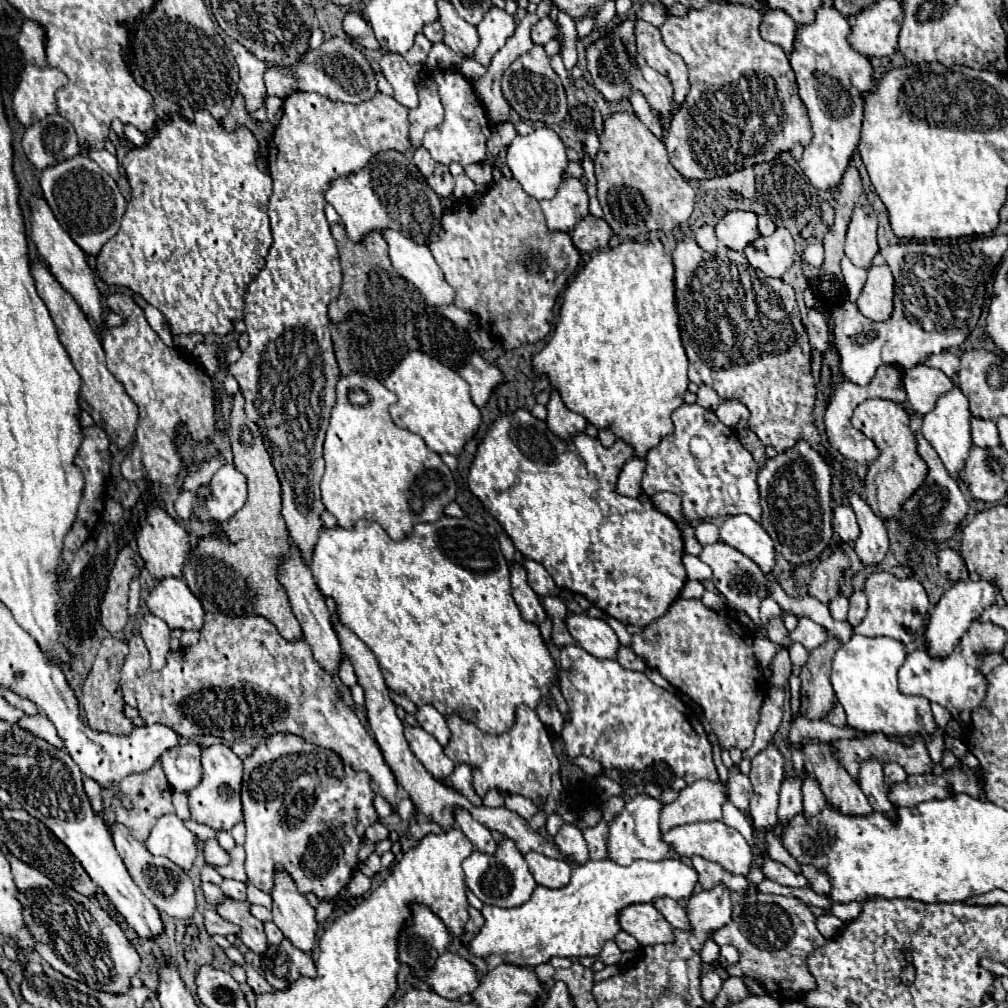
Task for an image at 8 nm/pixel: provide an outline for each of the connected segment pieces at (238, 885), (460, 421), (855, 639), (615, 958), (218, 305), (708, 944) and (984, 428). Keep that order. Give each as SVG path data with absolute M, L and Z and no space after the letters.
M223 880L221 884L221 890L225 892L227 898L231 900L237 900L237 902L245 902L247 900L247 894L245 894L245 884L243 882L235 882L235 880Z
M413 350L403 358L385 380L385 386L397 394L397 402L389 408L393 422L399 428L419 434L427 448L437 454L447 452L459 456L467 440L471 440L481 426L481 412L471 396L467 396L467 382L457 372L419 350Z
M853 634L847 644L833 654L831 684L835 696L845 708L847 724L863 732L885 734L923 734L935 732L935 720L929 708L929 700L923 696L907 696L897 688L897 670L901 668L907 652L899 640L885 636L857 636Z
M607 940L607 942L605 942L605 946L603 946L601 954L599 954L599 960L601 960L603 964L607 964L607 966L621 962L621 950L617 948L617 944L615 944L613 940Z
M197 110L193 122L187 122L181 116L173 116L167 122L161 124L161 128L147 140L145 146L141 148L133 148L127 152L127 156L123 158L123 168L127 172L127 180L131 186L131 200L127 204L127 210L123 214L121 220L121 228L117 232L117 236L113 236L113 240L109 240L99 258L97 258L97 270L99 276L105 284L115 286L115 288L127 288L135 294L141 294L151 306L155 306L173 336L179 334L231 334L233 332L233 322L243 318L243 310L245 310L245 288L249 286L249 282L257 276L257 272L265 266L265 256L271 248L271 226L269 226L269 216L267 216L267 200L271 196L271 176L267 172L261 172L257 168L257 140L249 130L237 130L237 132L229 132L225 130L225 126L215 120L209 112L205 110Z
M707 938L701 948L701 960L707 964L713 964L713 962L717 962L717 958L719 958L719 946L711 938Z
M973 418L971 420L971 436L973 436L973 444L981 446L981 448L993 448L999 446L999 432L993 420L981 420L981 418Z

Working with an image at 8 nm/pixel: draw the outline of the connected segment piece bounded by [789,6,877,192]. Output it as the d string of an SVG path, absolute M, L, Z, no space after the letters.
M821 6L813 24L799 26L795 52L789 54L789 62L797 74L799 96L809 110L813 126L813 140L805 148L799 166L815 188L831 192L839 190L847 162L859 144L865 104L863 92L877 88L869 58L851 48L849 34L847 16L833 6Z

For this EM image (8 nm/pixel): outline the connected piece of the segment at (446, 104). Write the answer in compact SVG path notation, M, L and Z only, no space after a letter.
M439 70L439 72L431 72L429 76L433 76L439 86L441 104L445 108L445 120L435 130L429 130L421 144L429 150L433 160L437 160L445 166L449 166L451 162L459 162L461 166L467 166L473 162L477 162L477 164L485 162L485 158L487 158L485 142L491 136L491 126L489 126L489 118L481 106L481 100L475 94L471 82L467 82L459 70Z

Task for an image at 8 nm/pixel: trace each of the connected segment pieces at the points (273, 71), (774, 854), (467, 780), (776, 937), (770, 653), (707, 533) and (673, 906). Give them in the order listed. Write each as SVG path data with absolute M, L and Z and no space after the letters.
M269 68L265 72L265 86L269 96L287 98L297 90L297 80L291 76L289 68Z
M765 832L765 840L769 842L769 858L773 858L773 860L777 860L777 862L783 862L783 864L789 866L791 870L799 872L799 864L797 864L797 860L793 860L793 856L783 848L783 844L777 840L775 834Z
M459 764L459 766L455 768L455 772L447 778L445 784L447 784L449 788L457 790L459 794L467 796L475 806L481 804L481 798L473 792L473 786L471 786L471 768L469 768L467 764Z
M753 894L753 896L745 896L745 898L739 898L733 906L733 920L725 926L725 928L719 928L715 934L713 934L713 940L723 946L723 944L733 944L741 958L735 966L731 968L725 968L727 974L731 976L751 976L755 980L759 980L763 984L763 988L779 998L781 1002L785 1000L797 1000L801 998L807 990L813 990L815 988L815 978L813 974L809 972L807 968L807 958L811 956L811 952L815 948L819 948L821 944L825 944L825 938L821 936L821 932L817 930L815 926L815 916L811 912L811 908L795 898L795 896L777 896L777 894Z
M755 640L755 658L757 658L757 662L759 662L759 668L763 670L763 674L765 676L771 676L771 672L769 672L769 662L771 662L771 658L775 656L775 652L779 650L781 646L779 644L771 644L771 640Z
M701 522L697 528L695 528L695 534L697 534L697 540L705 546L705 544L713 544L719 540L719 528L711 522Z
M661 898L655 902L655 908L661 910L661 914L677 928L677 930L683 930L683 932L691 932L691 924L689 924L689 918L687 918L687 912L683 908L681 902L673 900L673 898Z

